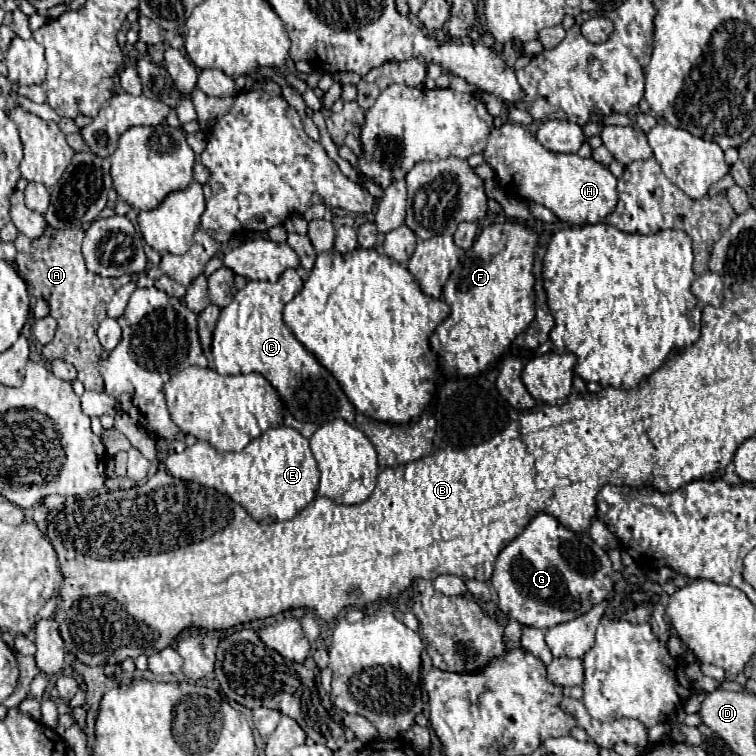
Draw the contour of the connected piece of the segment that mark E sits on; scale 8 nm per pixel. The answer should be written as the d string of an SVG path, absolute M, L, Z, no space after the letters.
M286 425L264 431L240 453L222 453L206 441L196 441L180 453L172 453L166 459L166 469L176 479L194 481L228 495L260 523L292 519L316 497L320 481L320 471L308 447L308 439Z

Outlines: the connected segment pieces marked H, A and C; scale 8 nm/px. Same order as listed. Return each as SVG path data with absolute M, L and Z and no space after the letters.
M504 123L502 127L494 127L488 133L488 143L482 155L484 161L494 169L494 179L502 191L544 205L560 221L600 223L604 215L616 207L616 177L608 171L608 167L596 163L594 159L552 153L544 149L536 137L518 123Z
M46 227L46 231L38 239L28 239L26 235L18 233L14 245L16 245L16 267L24 281L32 287L36 299L44 299L50 307L50 315L58 321L58 329L54 339L44 345L42 355L48 361L62 359L72 363L78 369L78 379L84 383L86 389L102 391L102 377L98 373L98 361L102 357L102 345L98 343L96 329L100 321L106 317L106 305L114 291L130 281L128 275L122 277L102 277L98 273L92 273L86 269L84 257L80 253L84 231L80 227L68 227L68 229L52 229Z
M286 269L276 283L248 281L246 287L234 295L232 303L220 309L210 347L214 369L220 375L262 373L278 391L284 401L284 409L300 421L324 425L340 417L354 423L356 409L340 389L338 381L316 361L312 353L304 349L282 321L284 305L300 291L300 287L302 279L294 269Z

